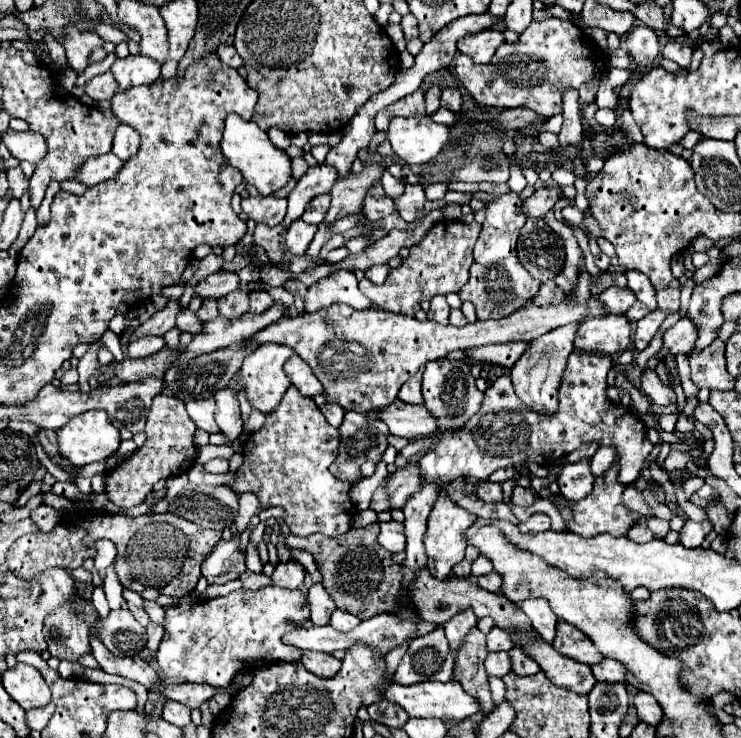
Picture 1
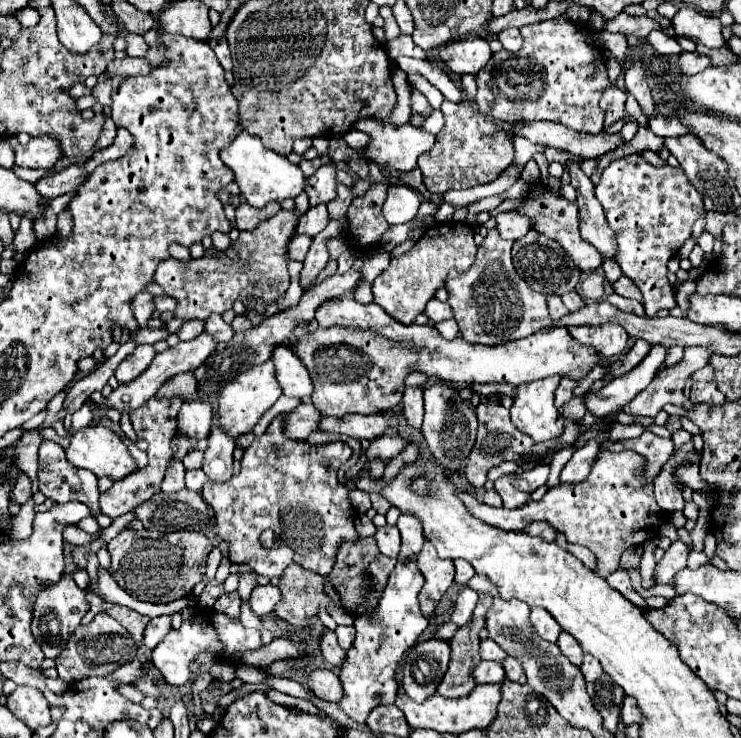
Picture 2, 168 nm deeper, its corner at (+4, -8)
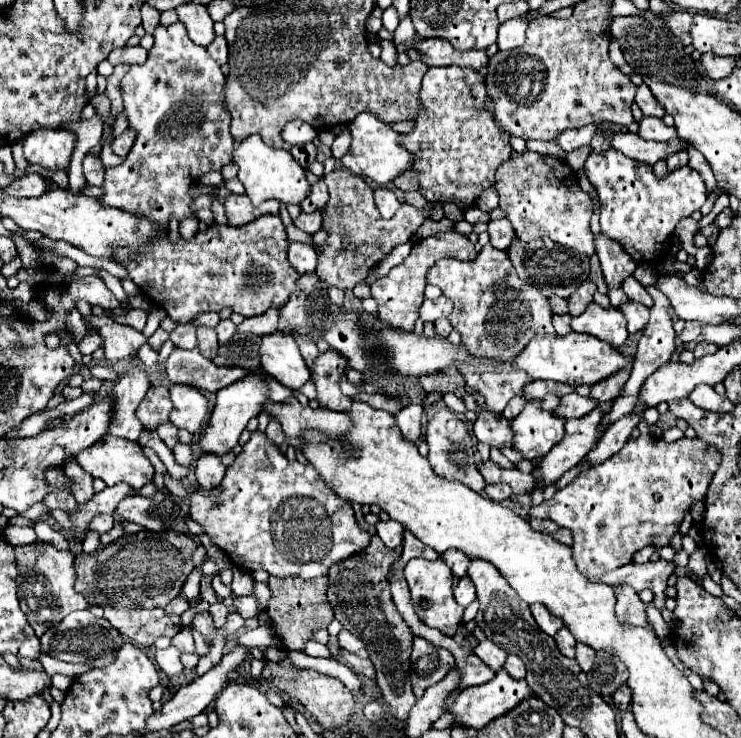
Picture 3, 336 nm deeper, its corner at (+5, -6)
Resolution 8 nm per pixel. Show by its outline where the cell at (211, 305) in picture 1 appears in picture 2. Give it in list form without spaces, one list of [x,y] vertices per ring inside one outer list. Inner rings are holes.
[[[193,319],[193,321],[185,321],[183,323],[183,327],[179,329],[179,333],[177,333],[177,337],[181,339],[181,341],[189,341],[189,339],[195,339],[201,331],[205,329],[205,323],[201,321],[201,319]]]

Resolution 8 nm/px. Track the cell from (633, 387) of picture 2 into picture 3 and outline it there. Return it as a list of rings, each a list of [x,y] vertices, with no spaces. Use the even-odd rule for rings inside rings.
[[[570,393],[560,397],[560,405],[552,413],[562,419],[574,419],[574,417],[588,415],[588,411],[592,411],[596,405],[598,403],[592,401],[590,397],[580,397],[578,393]]]

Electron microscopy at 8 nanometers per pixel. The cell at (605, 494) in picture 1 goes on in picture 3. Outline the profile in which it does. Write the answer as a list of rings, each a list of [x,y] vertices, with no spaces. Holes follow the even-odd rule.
[[[640,435],[638,439],[630,439],[622,447],[620,455],[604,461],[600,467],[590,467],[582,471],[572,483],[556,491],[552,499],[542,501],[542,505],[538,507],[530,507],[530,515],[540,519],[552,519],[560,527],[570,529],[574,535],[572,557],[578,571],[582,571],[586,577],[602,575],[620,565],[632,563],[632,555],[646,545],[668,545],[678,531],[684,515],[690,511],[692,503],[706,497],[706,489],[718,465],[720,451],[714,445],[700,441],[698,437],[682,437],[680,441],[666,443],[664,439],[654,439],[652,435]]]

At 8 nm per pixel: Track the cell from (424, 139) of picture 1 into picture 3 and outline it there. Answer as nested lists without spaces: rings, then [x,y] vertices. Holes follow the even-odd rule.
[[[360,113],[350,125],[350,135],[352,135],[352,141],[350,141],[350,149],[348,153],[340,159],[342,165],[354,173],[354,175],[360,175],[360,177],[368,177],[372,181],[376,181],[378,185],[386,185],[390,183],[394,177],[398,177],[400,173],[408,171],[410,167],[410,161],[412,161],[412,155],[408,155],[408,151],[404,151],[404,147],[400,147],[396,143],[398,139],[398,133],[392,131],[386,123],[378,121],[372,113]]]

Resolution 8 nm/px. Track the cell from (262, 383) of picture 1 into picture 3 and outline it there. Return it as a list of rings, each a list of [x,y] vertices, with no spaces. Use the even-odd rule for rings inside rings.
[[[250,375],[248,379],[240,379],[240,383],[232,383],[230,387],[220,389],[216,395],[216,403],[208,427],[202,431],[198,439],[200,451],[218,457],[232,451],[232,447],[240,439],[240,433],[246,429],[246,423],[260,413],[260,403],[264,403],[264,399],[268,397],[264,395],[264,379],[260,379],[260,375]]]

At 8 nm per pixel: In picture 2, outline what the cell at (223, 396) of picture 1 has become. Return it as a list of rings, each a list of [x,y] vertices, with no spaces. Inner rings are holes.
[[[215,425],[207,438],[208,445],[205,449],[203,459],[203,471],[211,481],[227,481],[233,475],[233,451],[234,440],[219,427]]]

